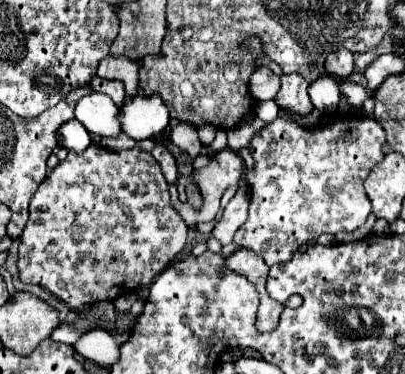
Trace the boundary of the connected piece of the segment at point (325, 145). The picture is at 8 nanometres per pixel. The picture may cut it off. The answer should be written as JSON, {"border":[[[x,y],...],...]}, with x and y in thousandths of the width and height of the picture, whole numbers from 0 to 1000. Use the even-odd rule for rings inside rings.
{"border":[[[802,307],[783,340],[753,345],[733,324],[684,313],[630,356],[615,382],[615,404],[630,425],[625,452],[605,452],[605,489],[620,516],[615,580],[580,623],[590,660],[625,666],[654,693],[659,709],[704,703],[723,671],[793,623],[877,618],[901,596],[916,570],[916,543],[896,505],[911,457],[951,420],[951,350],[921,313],[881,307]]]}

